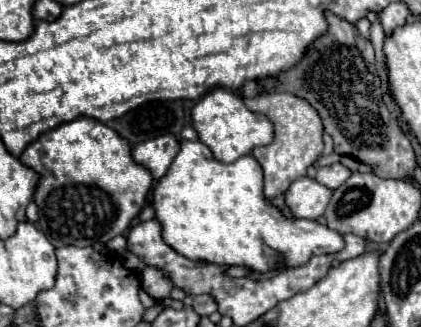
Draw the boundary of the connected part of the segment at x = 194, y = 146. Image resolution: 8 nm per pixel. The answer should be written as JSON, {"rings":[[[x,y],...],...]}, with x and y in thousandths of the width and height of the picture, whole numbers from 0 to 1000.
{"rings":[[[430,431],[430,456],[420,480],[411,486],[401,523],[392,541],[378,554],[378,566],[363,584],[363,633],[368,633],[368,664],[387,688],[387,731],[401,755],[411,755],[425,780],[458,792],[458,798],[492,798],[511,810],[577,810],[606,835],[639,835],[653,817],[677,804],[677,780],[663,768],[648,768],[629,749],[625,725],[615,719],[615,700],[639,682],[639,688],[663,688],[663,670],[682,676],[682,700],[696,719],[710,719],[729,731],[743,761],[753,761],[753,780],[772,774],[796,774],[815,761],[815,731],[805,713],[791,700],[777,700],[777,688],[762,688],[739,670],[705,670],[705,664],[672,664],[672,651],[634,615],[625,596],[625,517],[610,498],[601,474],[568,480],[553,498],[525,498],[506,480],[501,456],[477,437],[477,431]]]}

